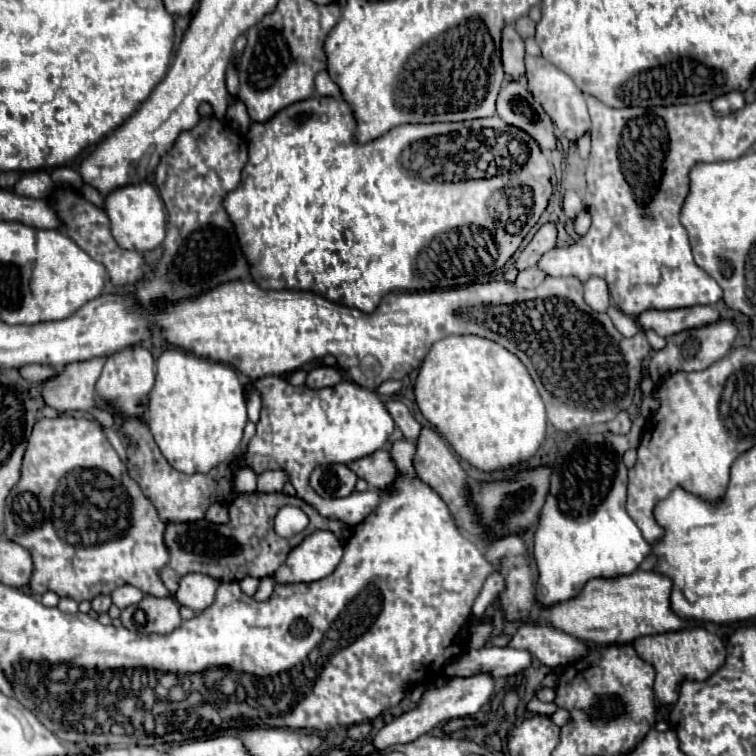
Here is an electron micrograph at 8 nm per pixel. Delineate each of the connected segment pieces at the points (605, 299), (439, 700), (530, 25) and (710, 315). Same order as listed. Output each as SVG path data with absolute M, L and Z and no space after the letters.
M589 278L585 282L585 302L595 312L605 312L609 306L609 290L603 278Z
M487 672L469 676L469 678L453 678L441 688L429 688L423 694L421 704L415 710L411 710L399 718L395 718L393 722L385 724L377 732L377 736L373 738L373 744L377 750L385 750L387 746L393 746L393 744L407 744L407 742L413 742L415 738L419 738L421 734L427 734L429 730L433 730L439 722L447 722L451 718L473 716L481 710L481 706L485 706L491 700L493 690L495 690L495 680Z
M521 16L521 18L515 22L515 28L517 28L517 32L519 32L523 38L535 36L535 22L533 22L529 16Z
M691 306L677 310L647 310L639 314L639 324L643 330L655 330L661 338L679 334L681 330L691 330L699 326L709 326L721 320L721 314L713 306Z

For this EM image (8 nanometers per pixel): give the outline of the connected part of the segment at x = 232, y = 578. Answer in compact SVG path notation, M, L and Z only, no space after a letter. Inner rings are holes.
M261 492L239 494L229 506L229 514L231 514L231 520L227 524L211 524L211 522L205 524L205 520L167 524L165 542L167 542L167 548L171 550L171 560L163 568L161 578L165 586L169 588L171 596L175 596L179 588L179 580L189 572L201 572L219 582L241 582L247 576L265 578L265 576L271 576L285 562L289 550L295 548L307 534L315 530L329 530L337 536L341 544L345 544L353 530L349 524L341 520L331 520L331 518L321 516L305 500L297 496L285 496L285 494L261 494ZM285 504L299 506L301 510L305 510L305 514L311 520L307 526L307 532L301 532L293 538L281 538L275 534L273 518L277 510Z

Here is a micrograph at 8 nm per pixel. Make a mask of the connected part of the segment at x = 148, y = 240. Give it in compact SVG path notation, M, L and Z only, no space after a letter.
M147 182L135 186L123 186L111 192L105 198L105 212L111 220L111 232L115 242L119 242L119 246L123 246L125 250L147 252L157 248L165 238L165 206L155 188Z

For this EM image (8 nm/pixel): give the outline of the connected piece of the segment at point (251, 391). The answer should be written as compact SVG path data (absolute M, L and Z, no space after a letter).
M249 384L249 388L247 388L247 412L249 412L249 420L251 422L257 422L259 420L261 396L259 396L259 390L253 384Z

